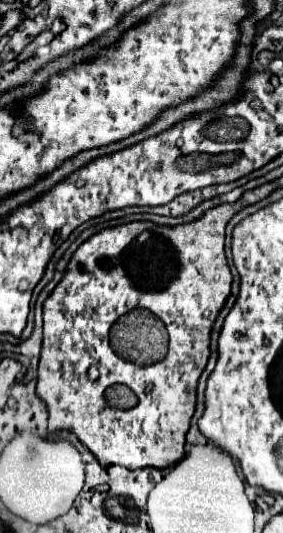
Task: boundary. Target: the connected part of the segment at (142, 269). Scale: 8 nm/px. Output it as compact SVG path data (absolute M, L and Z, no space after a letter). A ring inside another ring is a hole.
M251 191L245 193L239 201L235 203L227 203L227 205L219 205L211 211L207 211L201 219L193 221L193 223L187 223L187 225L177 225L177 227L165 227L165 225L155 225L155 223L149 223L149 221L135 221L135 223L127 223L127 225L119 225L119 227L113 227L113 229L105 229L97 235L93 235L89 241L85 241L73 255L73 259L69 261L69 267L67 267L67 273L63 277L63 281L55 287L55 291L49 295L49 299L45 301L43 305L43 349L41 349L41 361L39 361L39 381L37 381L37 395L45 401L47 409L49 409L49 431L57 431L57 429L69 429L73 431L79 441L83 445L87 445L87 449L99 459L101 465L121 465L121 467L127 467L127 469L139 469L139 467L157 467L157 469L165 469L165 467L171 467L175 465L177 461L183 459L185 455L185 435L189 431L189 421L195 413L195 407L197 407L197 381L209 361L209 343L211 343L211 329L213 329L213 323L221 311L221 307L225 305L229 293L231 293L231 283L233 283L233 277L231 277L231 271L229 271L229 265L227 265L227 259L225 259L225 227L227 227L227 221L237 213L241 211L245 205L249 205L251 201ZM133 309L147 309L151 313L155 313L163 323L187 323L187 339L179 339L179 333L175 337L169 335L169 351L163 359L163 365L145 365L145 367L139 367L131 361L125 361L121 359L119 355L115 355L115 351L111 349L111 343L109 343L109 329L111 325L125 313L133 311ZM91 367L97 367L99 371L99 377L95 381L89 379L89 369ZM111 385L127 385L131 391L135 391L135 395L139 397L139 405L133 407L133 409L113 409L107 399L105 399L105 391L107 387Z

